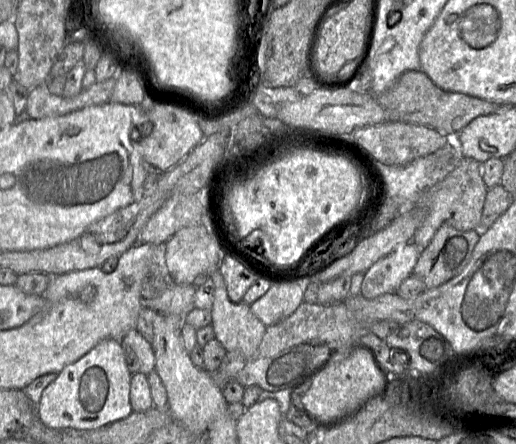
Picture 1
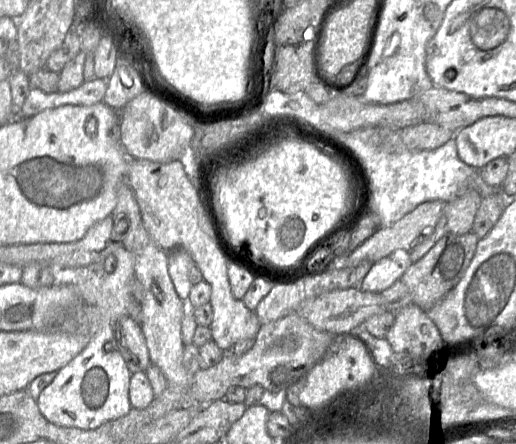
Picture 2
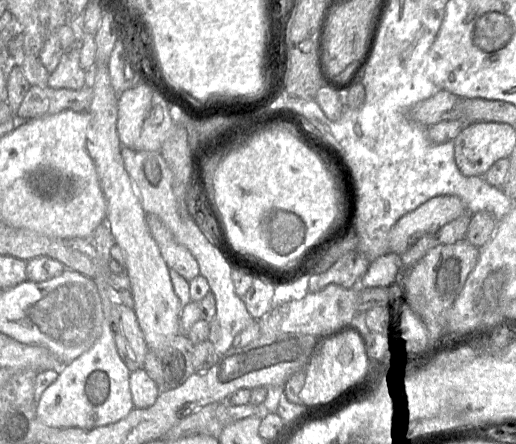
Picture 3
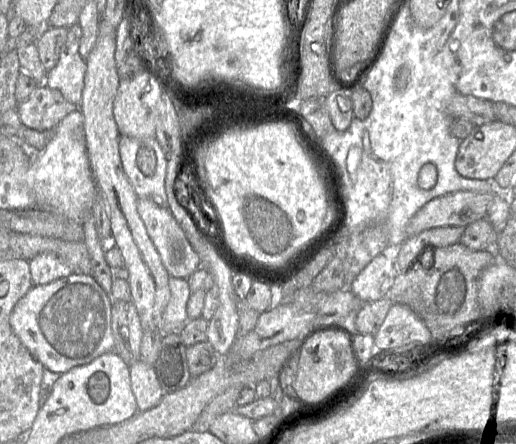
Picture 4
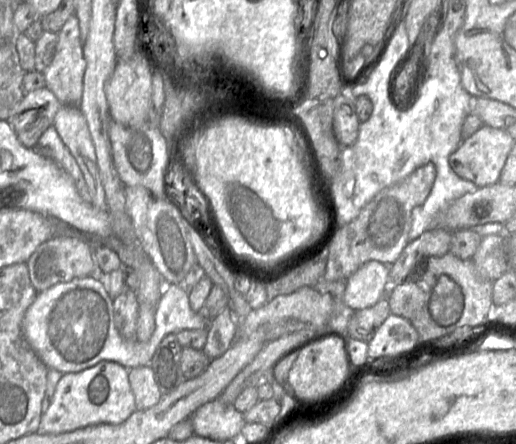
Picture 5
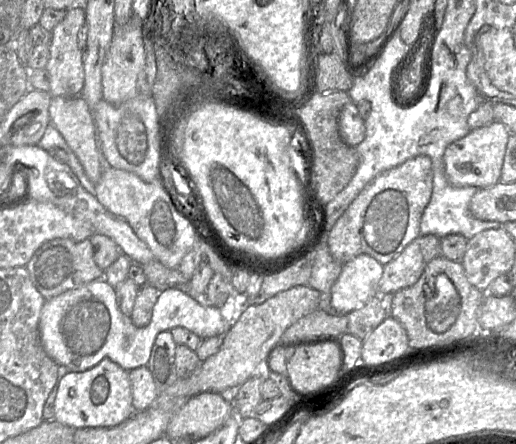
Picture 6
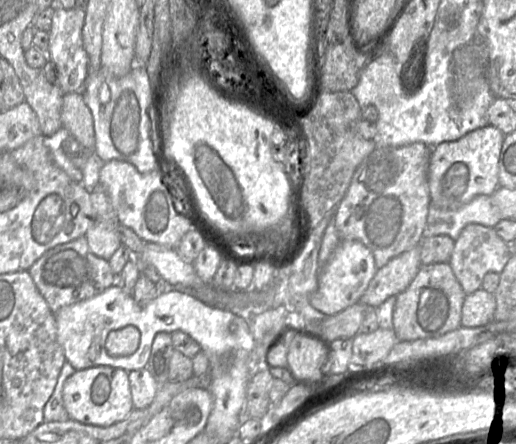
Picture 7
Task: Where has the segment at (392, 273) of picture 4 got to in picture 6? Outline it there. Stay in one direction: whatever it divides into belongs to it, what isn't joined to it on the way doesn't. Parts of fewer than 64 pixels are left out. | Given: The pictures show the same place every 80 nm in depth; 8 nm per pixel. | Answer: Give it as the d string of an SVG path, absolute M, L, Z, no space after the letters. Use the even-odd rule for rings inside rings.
M361 254L342 264L341 273L331 287L331 309L348 315L361 308L378 294L378 283L384 265L367 254Z

